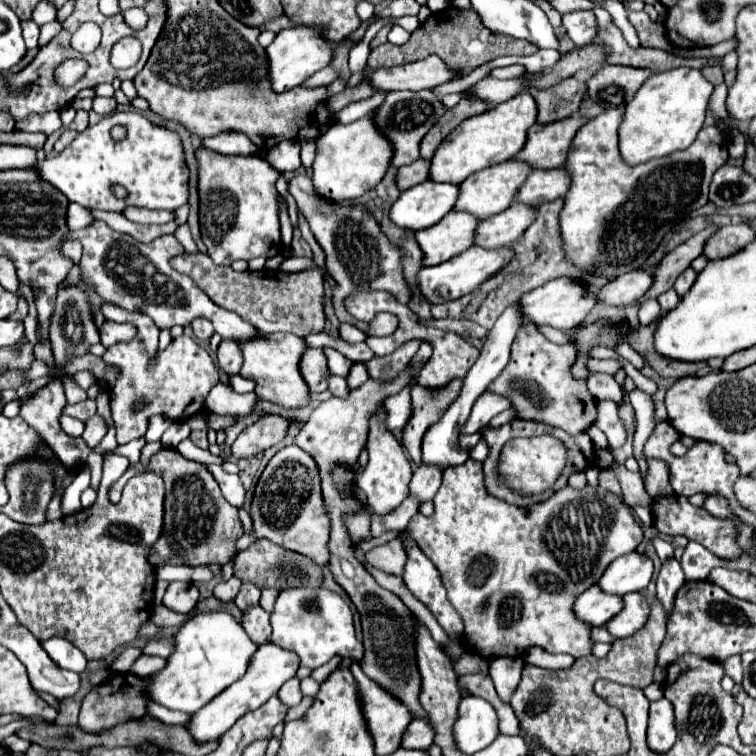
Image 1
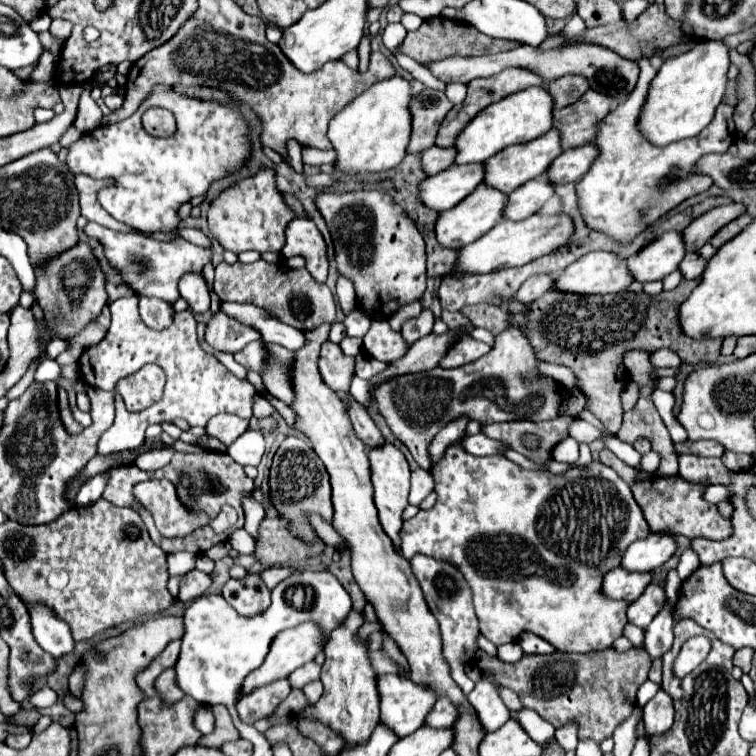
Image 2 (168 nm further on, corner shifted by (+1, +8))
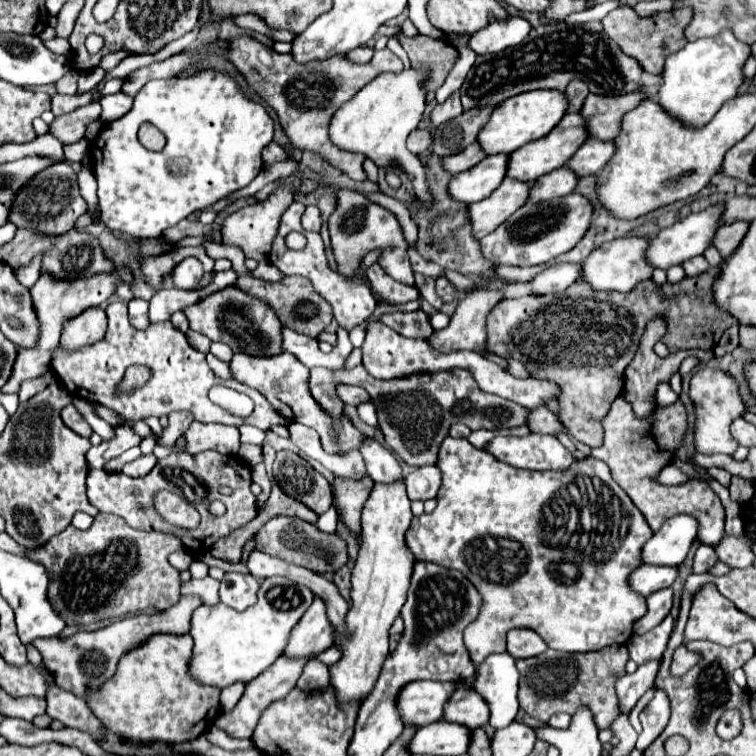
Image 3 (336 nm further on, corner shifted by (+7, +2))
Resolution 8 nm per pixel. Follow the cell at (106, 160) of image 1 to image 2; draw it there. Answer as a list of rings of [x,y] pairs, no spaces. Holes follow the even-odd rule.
[[[156,85],[152,93],[140,103],[134,115],[130,115],[120,123],[100,125],[98,129],[84,133],[84,137],[68,149],[66,163],[74,175],[88,173],[94,179],[114,179],[114,185],[104,187],[98,193],[98,201],[114,219],[140,231],[172,231],[180,225],[180,217],[178,217],[180,205],[188,203],[198,195],[206,195],[208,187],[214,181],[220,181],[226,175],[240,171],[246,165],[250,153],[252,153],[250,129],[238,109],[230,105],[220,105],[216,101],[192,99],[192,97],[186,97],[184,93],[174,91],[172,87]],[[150,107],[164,107],[174,113],[178,129],[172,137],[156,139],[144,131],[140,117]]]

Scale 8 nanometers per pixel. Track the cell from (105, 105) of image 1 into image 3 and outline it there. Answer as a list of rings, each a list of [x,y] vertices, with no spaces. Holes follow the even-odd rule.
[[[116,93],[116,95],[104,95],[100,99],[100,105],[102,105],[102,115],[100,119],[104,123],[110,123],[110,121],[116,121],[120,119],[122,115],[126,115],[132,107],[132,97],[124,95],[124,93]]]

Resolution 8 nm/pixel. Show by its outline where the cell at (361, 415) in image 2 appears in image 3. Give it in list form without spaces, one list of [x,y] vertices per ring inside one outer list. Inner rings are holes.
[[[366,437],[366,441],[362,441],[362,445],[360,445],[360,453],[364,457],[366,471],[372,477],[372,481],[392,483],[402,477],[396,457],[384,445],[380,445],[376,439]]]

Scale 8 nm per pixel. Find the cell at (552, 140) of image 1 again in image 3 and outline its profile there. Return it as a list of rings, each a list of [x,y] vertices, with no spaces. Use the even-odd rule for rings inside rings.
[[[640,91],[620,97],[602,97],[590,93],[580,109],[580,115],[586,123],[588,137],[600,141],[612,141],[618,135],[622,115],[634,109],[642,99],[644,95]]]

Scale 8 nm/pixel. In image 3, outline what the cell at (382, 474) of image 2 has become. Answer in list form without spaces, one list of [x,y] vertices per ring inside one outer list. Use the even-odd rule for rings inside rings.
[[[404,479],[398,481],[398,485],[374,485],[368,501],[362,509],[362,547],[352,571],[352,607],[346,613],[346,633],[334,631],[334,645],[342,651],[342,657],[338,663],[330,665],[330,687],[336,693],[336,701],[348,703],[348,701],[364,701],[372,689],[374,681],[378,679],[378,673],[382,669],[382,661],[388,655],[388,629],[392,627],[394,619],[400,615],[400,609],[406,601],[406,591],[410,587],[410,575],[414,565],[414,555],[404,545],[404,533],[410,527],[412,511],[410,511],[410,499],[406,497],[406,485]]]

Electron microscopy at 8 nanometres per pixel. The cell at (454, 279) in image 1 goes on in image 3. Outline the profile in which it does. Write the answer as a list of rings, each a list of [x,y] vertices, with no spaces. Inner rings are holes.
[[[566,195],[560,199],[546,201],[546,203],[532,203],[526,201],[510,219],[506,219],[496,231],[486,235],[480,241],[482,255],[498,265],[510,265],[510,267],[530,267],[538,263],[548,263],[554,257],[570,251],[586,233],[592,221],[592,207],[588,199],[580,195]]]

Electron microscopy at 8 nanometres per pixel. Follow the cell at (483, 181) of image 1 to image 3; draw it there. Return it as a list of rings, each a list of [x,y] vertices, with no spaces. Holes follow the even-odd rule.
[[[568,113],[566,117],[562,117],[562,121],[542,139],[532,141],[522,145],[520,149],[516,149],[514,153],[510,153],[510,165],[506,169],[506,177],[514,177],[516,181],[526,181],[526,183],[534,183],[540,175],[550,173],[562,165],[566,165],[568,157],[574,155],[574,151],[586,141],[586,129],[584,129],[584,121],[578,113]]]

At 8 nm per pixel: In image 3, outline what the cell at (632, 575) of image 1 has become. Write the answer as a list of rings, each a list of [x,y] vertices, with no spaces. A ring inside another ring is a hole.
[[[676,515],[668,519],[642,547],[642,563],[680,565],[696,537],[696,529],[696,519],[688,515]]]

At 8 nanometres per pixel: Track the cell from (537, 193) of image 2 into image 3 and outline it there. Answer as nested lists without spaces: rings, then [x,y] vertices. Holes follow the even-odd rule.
[[[560,167],[554,169],[542,177],[538,177],[534,181],[534,185],[530,187],[530,199],[532,201],[550,201],[554,197],[564,197],[566,193],[570,193],[576,187],[578,177],[574,173],[570,173],[570,169]]]

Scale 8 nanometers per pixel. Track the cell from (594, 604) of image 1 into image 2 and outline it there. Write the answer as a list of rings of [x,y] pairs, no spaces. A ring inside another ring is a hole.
[[[624,567],[608,571],[604,577],[604,595],[608,593],[612,599],[628,599],[636,601],[644,589],[652,583],[652,573],[636,573],[636,571],[626,571]]]

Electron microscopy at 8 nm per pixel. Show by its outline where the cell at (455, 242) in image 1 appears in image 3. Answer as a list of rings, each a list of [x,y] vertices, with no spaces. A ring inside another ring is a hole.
[[[506,177],[502,185],[494,189],[494,193],[490,193],[486,199],[468,205],[474,239],[480,241],[484,235],[500,227],[514,211],[518,211],[520,205],[526,203],[528,189],[530,183],[522,183]]]

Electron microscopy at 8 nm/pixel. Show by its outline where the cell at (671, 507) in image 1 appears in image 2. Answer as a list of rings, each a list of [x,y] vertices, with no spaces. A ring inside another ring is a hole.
[[[600,453],[600,461],[606,463],[608,467],[612,467],[632,489],[636,503],[642,507],[644,517],[650,525],[650,529],[656,531],[664,531],[670,529],[676,535],[686,535],[690,539],[696,537],[706,537],[706,539],[726,539],[728,535],[732,535],[732,525],[730,519],[724,519],[718,511],[716,505],[704,501],[704,491],[706,485],[702,483],[690,483],[686,479],[682,479],[680,475],[672,475],[672,477],[652,477],[652,479],[642,479],[638,481],[638,473],[636,469],[628,467],[624,461],[620,461],[614,453]]]

